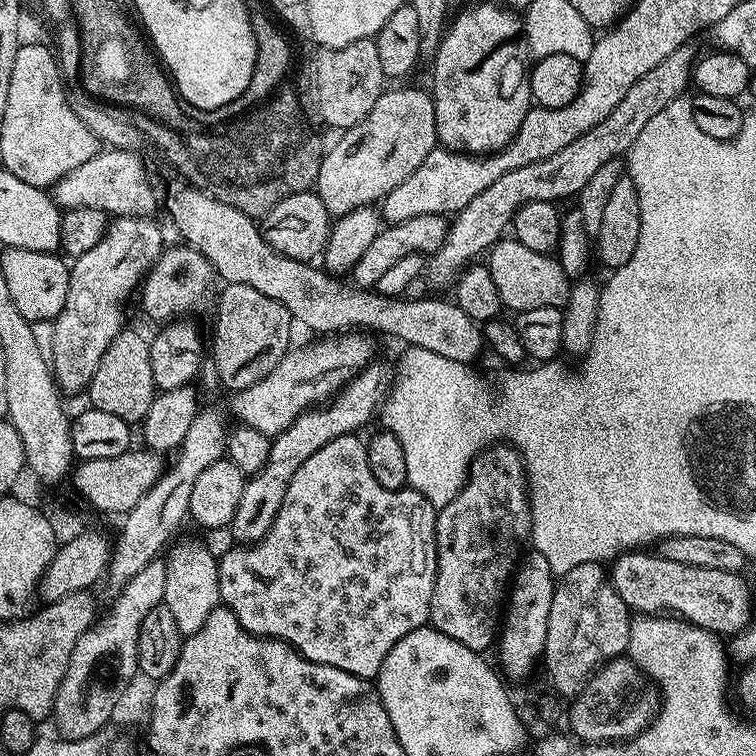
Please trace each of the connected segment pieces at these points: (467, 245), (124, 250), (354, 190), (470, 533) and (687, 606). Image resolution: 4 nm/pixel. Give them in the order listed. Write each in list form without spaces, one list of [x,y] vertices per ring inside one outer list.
[[[691,43],[682,45],[674,54],[662,58],[654,70],[646,70],[642,78],[626,90],[626,98],[591,128],[582,138],[570,142],[566,150],[558,150],[558,154],[550,154],[550,158],[542,158],[542,162],[532,162],[530,166],[520,166],[502,174],[498,182],[486,186],[482,194],[476,195],[460,212],[451,217],[447,225],[444,241],[437,252],[431,253],[426,260],[426,281],[432,288],[444,288],[457,279],[458,273],[467,268],[477,258],[483,257],[509,231],[512,215],[526,202],[561,202],[579,197],[580,191],[594,178],[598,166],[606,166],[606,162],[623,157],[631,152],[638,134],[646,127],[646,122],[658,114],[658,110],[666,110],[670,102],[685,95],[694,80],[694,55]]]
[[[143,215],[118,216],[109,223],[104,230],[104,236],[86,254],[75,257],[71,261],[68,277],[70,286],[66,290],[66,306],[51,321],[54,330],[50,368],[54,379],[65,393],[80,392],[87,389],[90,378],[94,378],[94,370],[98,370],[98,362],[102,362],[102,354],[106,354],[106,346],[114,342],[114,338],[122,330],[125,323],[121,311],[122,300],[131,294],[132,290],[148,275],[149,268],[155,264],[156,259],[166,247],[164,236],[160,228],[152,220],[143,220]]]
[[[396,88],[393,92],[392,89],[386,90],[378,98],[378,102],[374,102],[374,110],[370,110],[370,114],[366,114],[362,122],[341,131],[339,136],[325,155],[319,157],[321,169],[314,173],[314,191],[322,198],[329,217],[332,218],[344,216],[355,208],[366,208],[383,201],[390,190],[394,190],[394,186],[402,186],[402,182],[406,182],[406,178],[410,178],[410,174],[414,174],[414,170],[422,166],[426,154],[438,147],[434,102],[425,89],[424,92],[420,88]]]
[[[498,444],[491,450],[479,453],[472,460],[468,478],[460,488],[460,492],[446,507],[437,511],[435,532],[436,562],[429,621],[433,627],[454,638],[455,641],[462,642],[468,649],[483,653],[495,643],[509,580],[521,559],[522,548],[524,544],[527,545],[532,533],[527,473],[520,453],[515,447]]]
[[[629,550],[617,556],[610,564],[610,579],[614,590],[633,613],[665,612],[724,638],[731,638],[749,625],[754,616],[752,598],[741,573],[682,565],[681,562],[668,561],[659,554],[651,556],[650,552]]]

